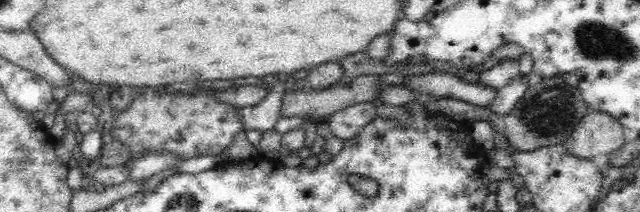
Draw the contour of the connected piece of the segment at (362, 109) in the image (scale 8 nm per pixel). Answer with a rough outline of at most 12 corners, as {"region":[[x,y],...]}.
{"region":[[373,102],[323,119],[340,140],[353,139],[377,117]]}

